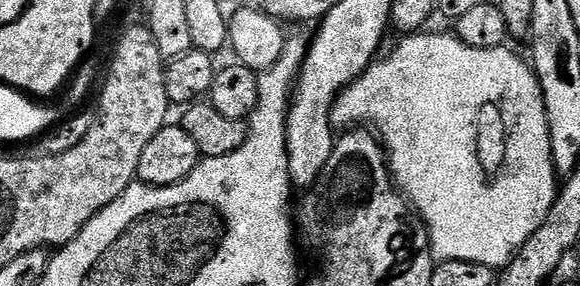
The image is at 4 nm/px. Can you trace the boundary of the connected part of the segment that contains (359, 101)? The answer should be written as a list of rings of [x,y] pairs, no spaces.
[[[417,31],[401,36],[396,50],[389,57],[381,56],[373,61],[372,66],[337,97],[336,106],[332,109],[332,123],[336,127],[371,126],[375,130],[386,150],[388,167],[392,170],[392,179],[397,189],[404,194],[409,206],[420,214],[428,226],[430,247],[437,262],[469,261],[503,267],[524,246],[526,239],[530,239],[530,235],[534,235],[534,231],[544,225],[558,192],[558,174],[552,162],[550,127],[540,80],[537,79],[531,64],[525,58],[523,61],[522,58],[515,57],[510,51],[511,48],[478,51],[474,47],[466,47],[466,43],[462,43],[454,35],[448,34],[447,37],[444,33],[428,32]]]

